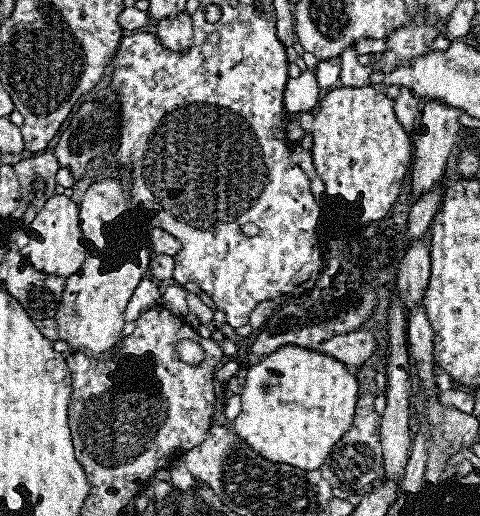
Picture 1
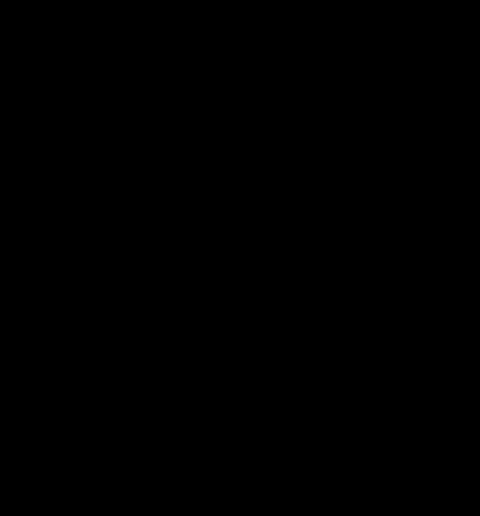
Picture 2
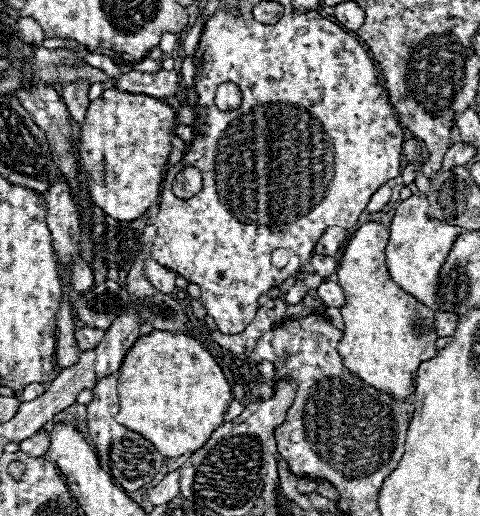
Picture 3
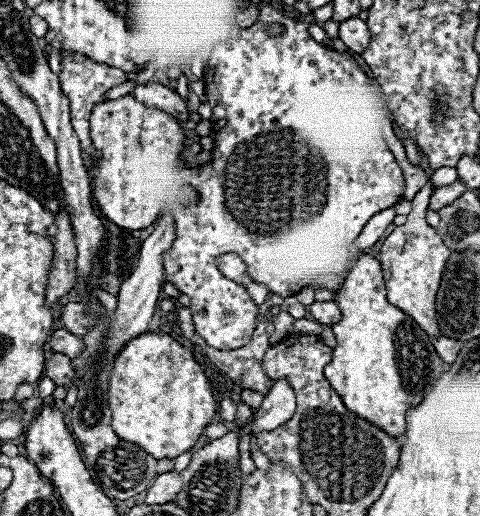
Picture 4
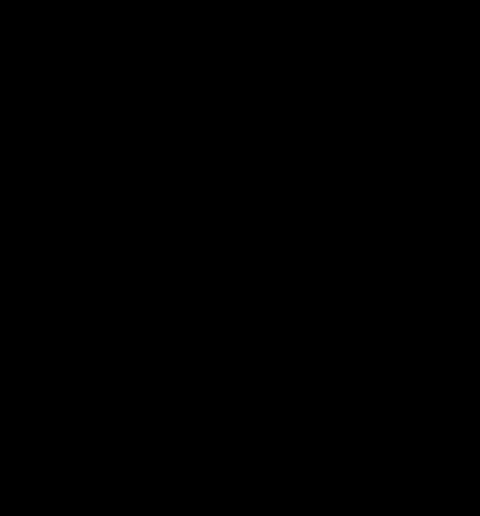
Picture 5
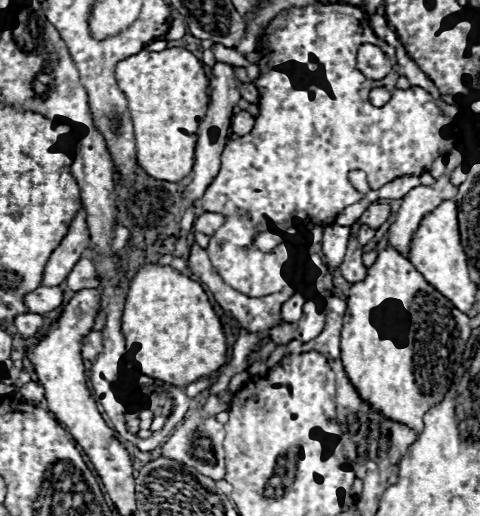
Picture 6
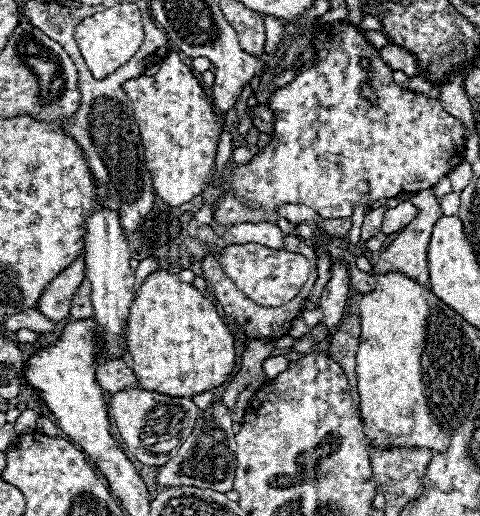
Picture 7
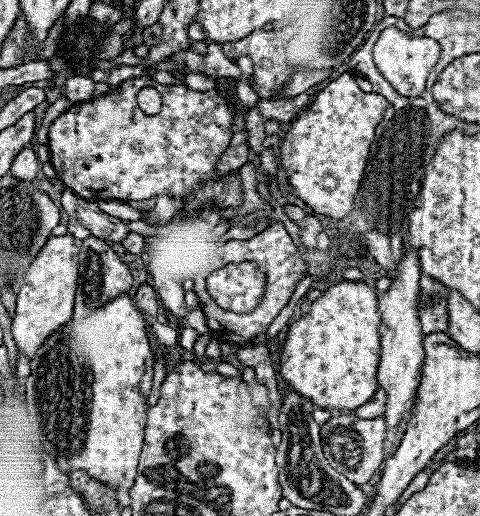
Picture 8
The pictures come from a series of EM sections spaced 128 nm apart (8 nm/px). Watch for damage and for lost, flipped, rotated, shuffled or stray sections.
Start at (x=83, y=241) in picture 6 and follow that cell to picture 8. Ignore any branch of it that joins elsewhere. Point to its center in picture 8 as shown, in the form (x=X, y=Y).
(x=466, y=326)

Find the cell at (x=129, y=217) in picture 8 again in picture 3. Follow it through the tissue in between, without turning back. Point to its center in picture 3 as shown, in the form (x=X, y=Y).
(x=330, y=293)

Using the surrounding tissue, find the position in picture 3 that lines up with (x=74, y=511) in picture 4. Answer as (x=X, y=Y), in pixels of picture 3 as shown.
(x=88, y=502)

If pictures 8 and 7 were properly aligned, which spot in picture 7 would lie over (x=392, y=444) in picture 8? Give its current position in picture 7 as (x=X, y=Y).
(x=115, y=427)

